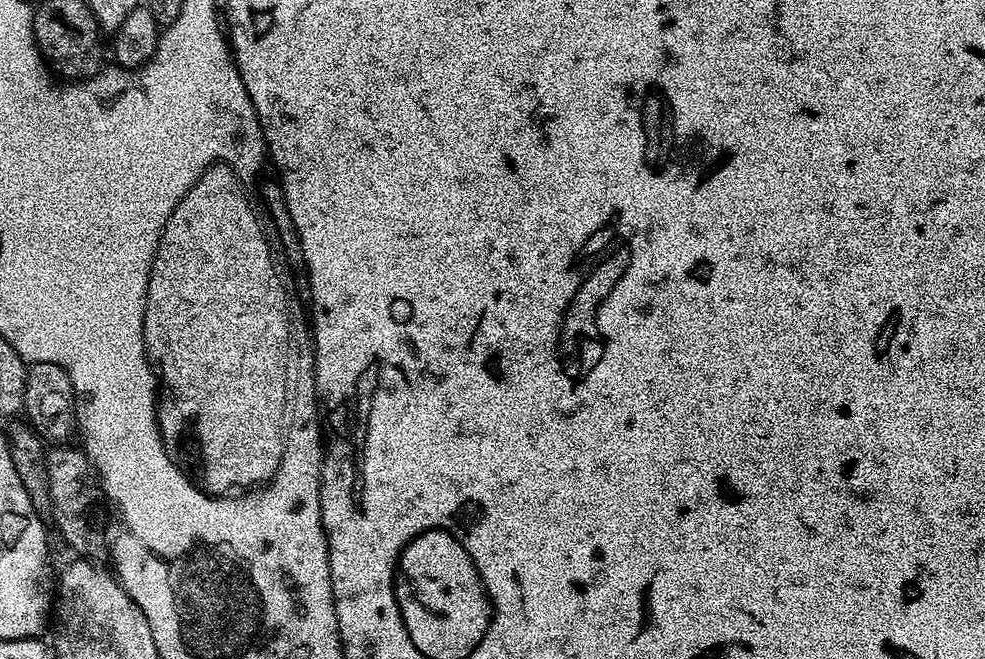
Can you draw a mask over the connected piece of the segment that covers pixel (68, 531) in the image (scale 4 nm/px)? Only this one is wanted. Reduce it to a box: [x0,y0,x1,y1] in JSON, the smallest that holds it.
[46,446,110,562]

